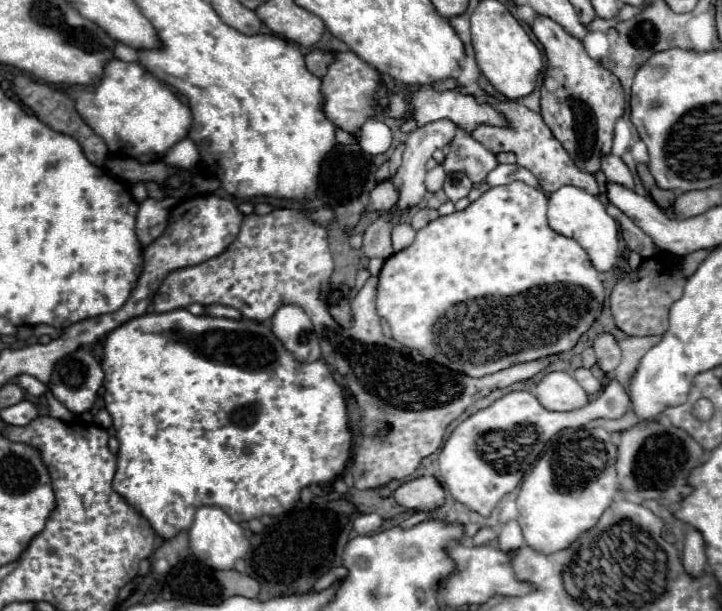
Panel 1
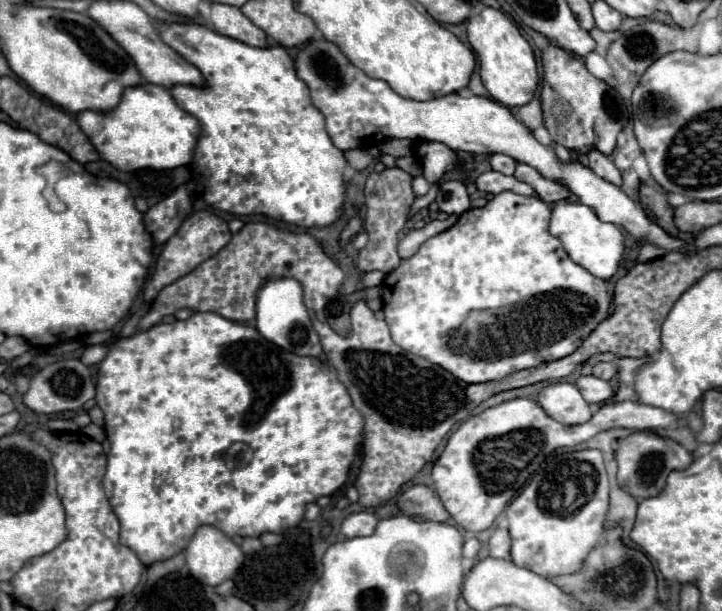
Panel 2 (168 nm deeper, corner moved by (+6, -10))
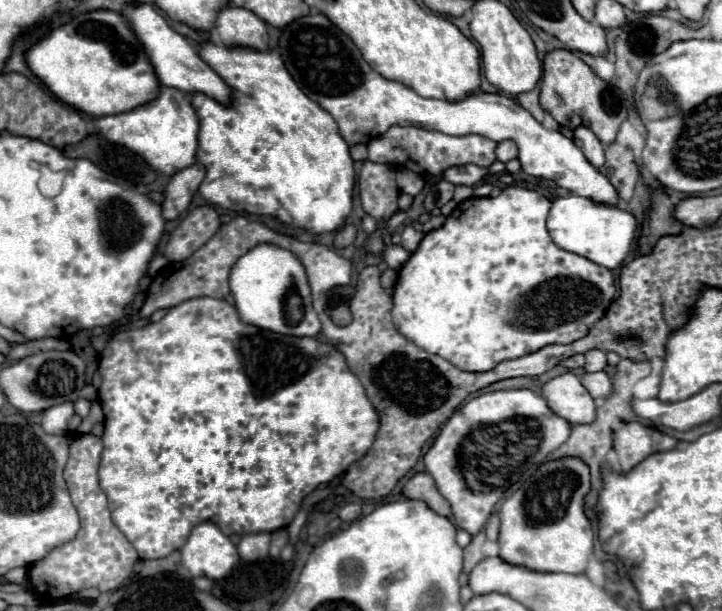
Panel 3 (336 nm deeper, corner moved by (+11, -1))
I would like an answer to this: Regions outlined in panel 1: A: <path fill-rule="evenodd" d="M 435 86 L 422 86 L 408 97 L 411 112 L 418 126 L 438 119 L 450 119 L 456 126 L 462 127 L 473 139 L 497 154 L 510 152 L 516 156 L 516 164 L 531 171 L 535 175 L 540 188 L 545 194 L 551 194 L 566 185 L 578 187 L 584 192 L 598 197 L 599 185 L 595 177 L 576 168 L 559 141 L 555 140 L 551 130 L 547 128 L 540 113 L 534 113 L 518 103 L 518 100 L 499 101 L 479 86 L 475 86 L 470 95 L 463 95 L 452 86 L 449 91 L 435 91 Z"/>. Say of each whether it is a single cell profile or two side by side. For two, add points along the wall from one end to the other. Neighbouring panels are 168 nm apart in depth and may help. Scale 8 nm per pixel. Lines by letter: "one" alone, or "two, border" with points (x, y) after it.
A: two, border (471, 93), (478, 102), (490, 104), (505, 120), (501, 125), (481, 123), (472, 133)

